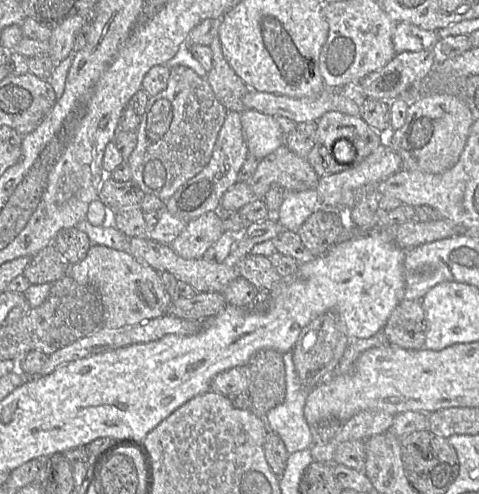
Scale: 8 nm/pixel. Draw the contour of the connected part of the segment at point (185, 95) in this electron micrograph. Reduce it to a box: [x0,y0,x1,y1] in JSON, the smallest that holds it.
[127,66,227,202]

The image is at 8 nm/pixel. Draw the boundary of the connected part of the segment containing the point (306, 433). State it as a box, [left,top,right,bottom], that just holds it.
[264,352,313,454]

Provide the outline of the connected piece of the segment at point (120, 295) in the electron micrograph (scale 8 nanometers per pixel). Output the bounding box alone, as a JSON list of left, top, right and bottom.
[68,245,173,329]

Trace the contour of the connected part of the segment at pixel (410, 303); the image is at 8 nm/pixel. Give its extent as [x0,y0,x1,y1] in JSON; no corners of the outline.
[383,300,427,350]

